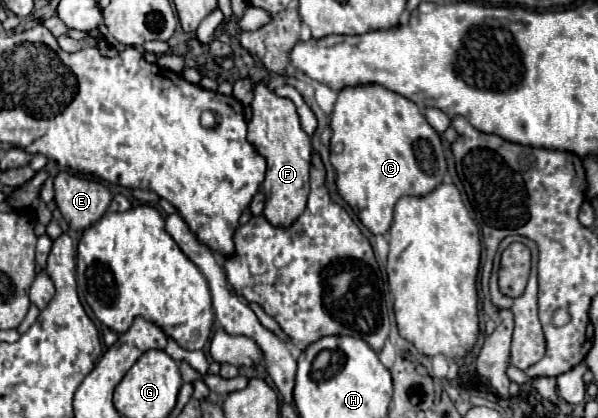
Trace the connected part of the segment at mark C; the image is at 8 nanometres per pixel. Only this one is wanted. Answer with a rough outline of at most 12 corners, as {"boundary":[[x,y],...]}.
{"boundary":[[383,86],[331,114],[339,196],[387,234],[447,172],[439,134]]}

